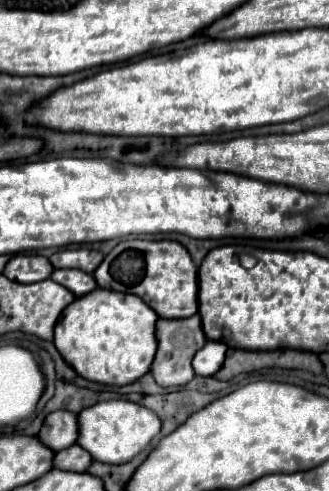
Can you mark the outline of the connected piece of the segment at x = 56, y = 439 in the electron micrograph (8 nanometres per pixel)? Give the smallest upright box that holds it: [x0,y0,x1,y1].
[37,411,79,451]

